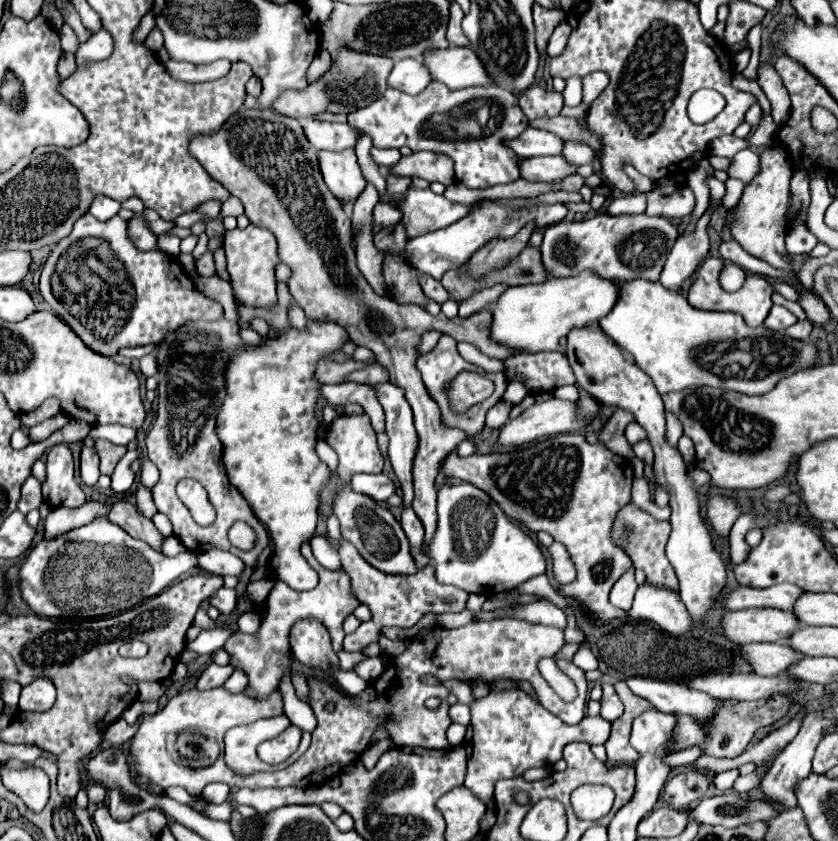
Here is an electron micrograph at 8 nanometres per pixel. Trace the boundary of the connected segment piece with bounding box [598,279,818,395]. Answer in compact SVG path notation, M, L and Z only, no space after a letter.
M644 279L622 281L616 305L598 325L652 377L660 395L692 385L762 395L780 379L812 367L818 357L808 341L794 341L764 327L748 327L738 313L694 309L680 293Z

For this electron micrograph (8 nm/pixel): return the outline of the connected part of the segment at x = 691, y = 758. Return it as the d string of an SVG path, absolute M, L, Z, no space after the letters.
M690 747L686 751L678 751L668 754L663 758L663 762L670 767L678 767L678 765L688 765L688 763L694 763L696 759L700 757L700 751L696 747Z

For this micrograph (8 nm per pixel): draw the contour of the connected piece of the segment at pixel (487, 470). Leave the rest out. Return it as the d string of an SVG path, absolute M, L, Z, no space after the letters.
M562 433L512 453L462 459L454 451L444 461L442 471L486 491L510 519L524 523L530 531L548 531L568 547L578 575L570 585L562 585L562 595L578 599L598 621L624 615L610 605L608 593L616 579L632 567L632 561L612 543L610 527L616 513L630 503L630 459L608 451L600 443L590 445L578 433Z

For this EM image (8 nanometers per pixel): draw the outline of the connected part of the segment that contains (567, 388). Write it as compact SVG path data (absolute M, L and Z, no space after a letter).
M564 385L564 387L558 387L552 391L552 395L556 399L564 399L564 401L576 401L578 399L578 389L576 385Z

